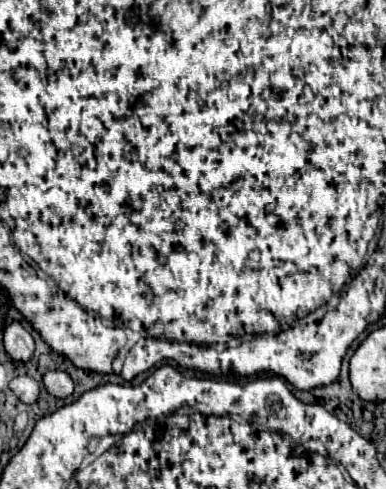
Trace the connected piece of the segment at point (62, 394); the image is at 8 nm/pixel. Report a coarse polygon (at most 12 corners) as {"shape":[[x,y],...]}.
{"shape":[[50,371],[44,379],[48,393],[70,397],[74,381],[66,371]]}

